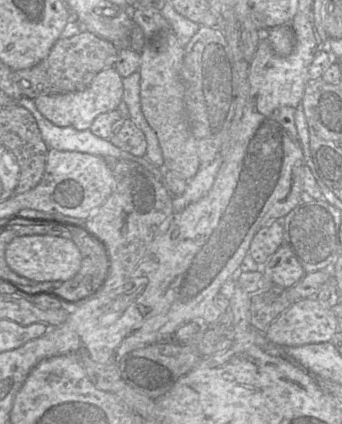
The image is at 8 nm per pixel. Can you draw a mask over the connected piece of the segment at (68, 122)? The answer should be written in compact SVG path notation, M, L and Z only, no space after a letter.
M114 67L106 68L99 72L91 83L81 91L41 95L34 99L38 111L54 125L74 127L77 130L89 129L98 115L117 109L122 101L123 78Z

